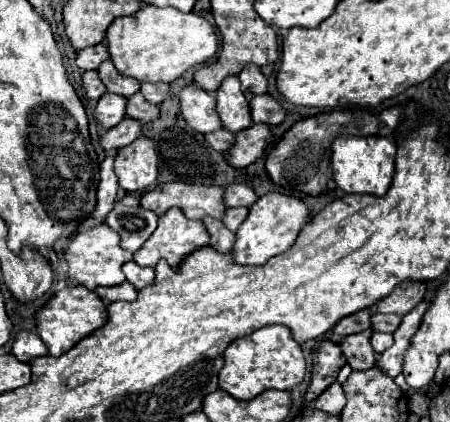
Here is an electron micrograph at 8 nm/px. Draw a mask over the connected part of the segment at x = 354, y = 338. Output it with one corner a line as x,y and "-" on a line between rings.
371,331
349,335
341,341
341,351
353,371
365,371
375,365
375,351
371,349

